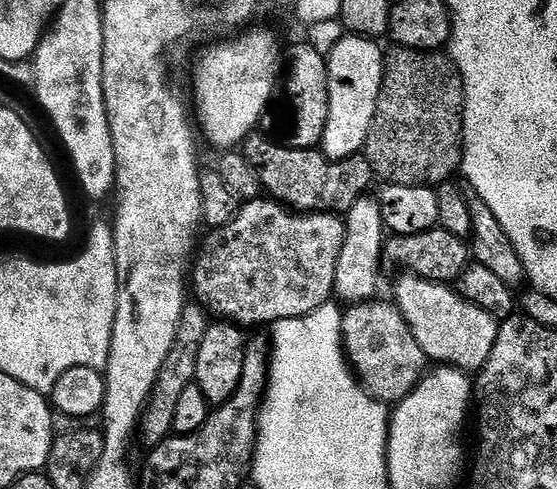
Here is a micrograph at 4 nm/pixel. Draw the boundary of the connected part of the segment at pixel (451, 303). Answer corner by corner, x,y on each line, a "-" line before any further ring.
404,275
395,286
393,300
428,359
465,372
481,370
496,343
498,319
464,300
448,285
420,278
419,275

